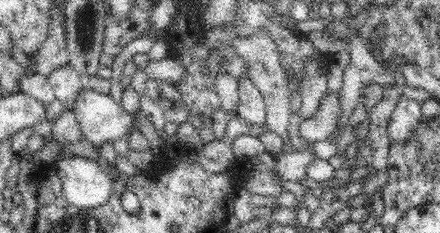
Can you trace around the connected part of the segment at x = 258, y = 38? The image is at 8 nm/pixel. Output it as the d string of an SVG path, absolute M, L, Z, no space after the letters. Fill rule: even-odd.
M260 29L248 37L234 38L233 51L247 61L248 74L253 84L264 96L264 101L266 102L266 128L280 135L282 139L288 139L288 125L290 117L292 117L290 92L285 70L279 60L279 49L271 40L271 35L265 29Z

